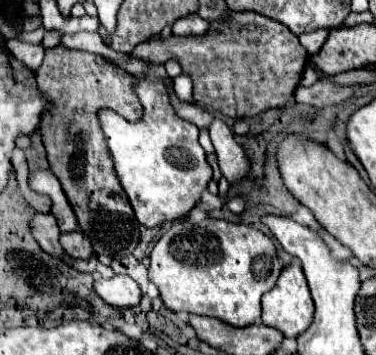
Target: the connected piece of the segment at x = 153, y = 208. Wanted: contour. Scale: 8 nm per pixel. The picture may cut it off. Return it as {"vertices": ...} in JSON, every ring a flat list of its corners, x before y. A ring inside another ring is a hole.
{"vertices":[[141,79,135,89,137,89,139,101,141,101,143,111,145,111,141,121,131,123,111,109,99,111,99,119,101,119,101,127,105,133,107,145,111,149,113,161,115,161,117,175,121,179,121,185,125,187,125,193,129,195,129,201,133,203,133,211,135,211,137,221,145,227,157,227,163,221,187,217,189,211,199,203,207,183,213,177,213,171,211,171,211,165,207,163,203,147,199,145,199,129,175,113,173,105,169,101,169,91,163,85,163,81,151,83,147,79]]}

